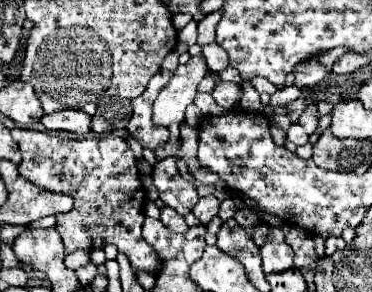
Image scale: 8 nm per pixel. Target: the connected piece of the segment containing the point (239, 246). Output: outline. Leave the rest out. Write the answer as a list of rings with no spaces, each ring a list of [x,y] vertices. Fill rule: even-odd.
[[[229,219],[221,225],[221,231],[217,233],[217,247],[225,253],[259,253],[259,247],[251,241],[251,237],[245,235],[243,227],[237,225],[237,221]]]

